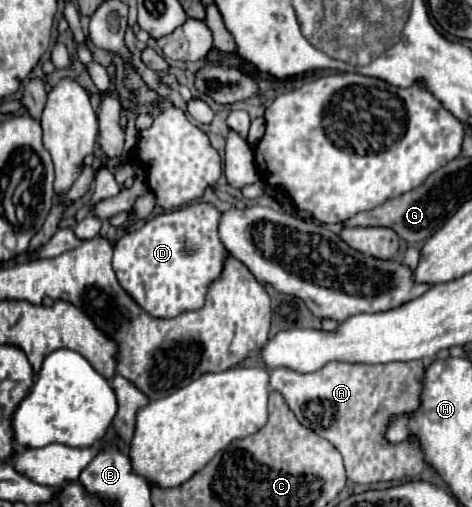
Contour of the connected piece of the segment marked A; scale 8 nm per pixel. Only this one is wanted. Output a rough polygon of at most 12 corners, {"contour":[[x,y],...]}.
{"contour":[[421,360],[271,372],[297,420],[357,484],[425,468],[415,436],[385,438],[421,404]]}

